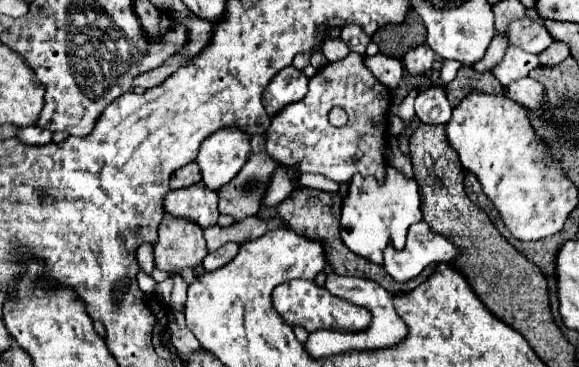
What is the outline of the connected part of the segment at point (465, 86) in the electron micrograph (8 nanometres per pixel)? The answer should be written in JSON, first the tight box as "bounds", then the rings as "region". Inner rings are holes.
{"bounds":[446,67,504,107],"region":[[[462,67],[454,81],[446,85],[446,97],[452,107],[458,107],[460,99],[472,91],[484,91],[484,93],[504,93],[504,87],[498,83],[498,79],[492,73],[476,73],[470,67]]]}

